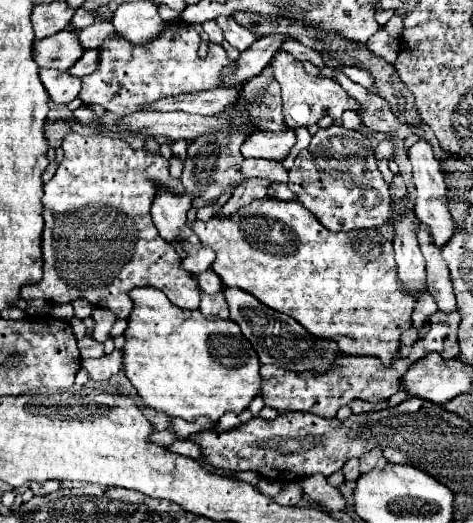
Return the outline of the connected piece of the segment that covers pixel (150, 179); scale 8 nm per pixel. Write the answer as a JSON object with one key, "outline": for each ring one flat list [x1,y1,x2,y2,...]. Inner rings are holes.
{"outline":[[68,133,64,143,62,143,62,149,64,149,64,159,62,163,58,165,54,177,44,185,44,197,42,197,42,203,48,211,48,225,44,227,44,235,42,235,42,257,44,257,44,277,40,283,36,285,24,285,20,289,20,297,24,299,44,299,52,305,60,305,60,303,72,303,76,299,88,299,90,303,94,303,96,307,106,307,110,309,118,319,122,317,128,317,132,307,134,307,134,301,130,299,130,291,134,287,154,287,154,289,160,289,166,293,166,297,178,305,180,309,198,309,200,307,200,289,198,289,198,275,192,275,192,273,186,273,180,269,180,255,174,251,172,245,168,245,160,235,158,235,158,229,154,227,152,223,152,217,150,217,150,207,156,199,156,193,160,187,164,189,170,189,174,191,176,195,182,195,184,187,180,183,180,179,172,179,170,173,168,173,168,161,160,157,160,153,150,153,148,149,132,149,128,141,120,139,120,137,108,137,104,133,96,133,96,135,78,135,78,133]]}

